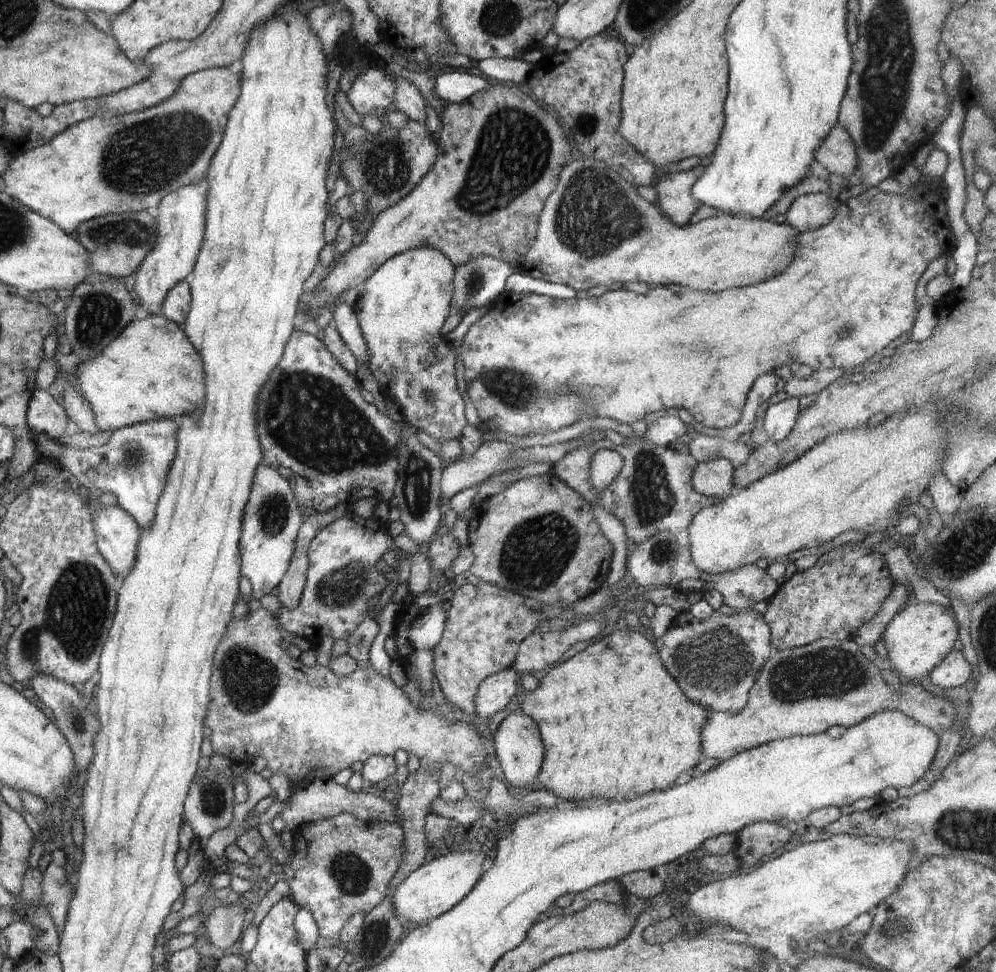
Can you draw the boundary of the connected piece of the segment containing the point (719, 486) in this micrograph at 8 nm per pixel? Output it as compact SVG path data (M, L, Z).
M726 459L697 462L691 476L692 486L701 495L723 500L737 491L733 483L734 469L733 464Z

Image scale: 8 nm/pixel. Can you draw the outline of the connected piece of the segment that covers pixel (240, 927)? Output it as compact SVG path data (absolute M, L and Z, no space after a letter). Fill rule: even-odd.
M245 898L243 903L232 903L212 910L212 913L204 919L201 928L206 931L209 942L225 949L236 944L247 925L244 914L250 904L249 899Z

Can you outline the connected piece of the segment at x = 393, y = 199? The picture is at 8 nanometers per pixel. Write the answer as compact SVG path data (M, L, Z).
M409 119L405 128L396 130L385 123L378 134L368 135L356 149L346 147L341 162L341 174L348 181L348 186L352 186L354 190L360 190L368 196L368 209L377 216L388 207L397 205L409 192L412 192L412 189L431 171L437 152L436 137L430 136L426 124L421 125L419 122Z

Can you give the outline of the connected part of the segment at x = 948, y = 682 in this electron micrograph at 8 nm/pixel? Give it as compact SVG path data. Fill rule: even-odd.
M950 651L944 660L930 672L930 681L935 690L963 686L970 678L971 667L962 651Z

